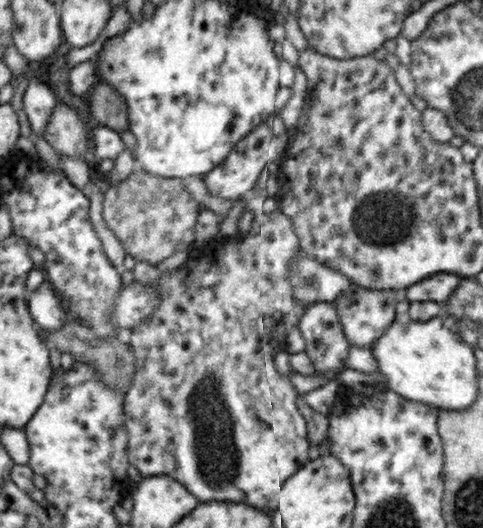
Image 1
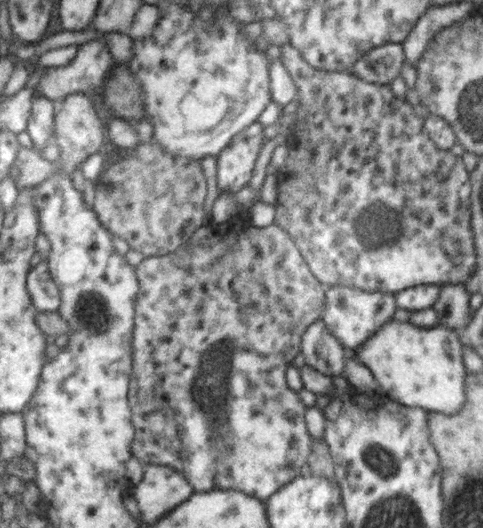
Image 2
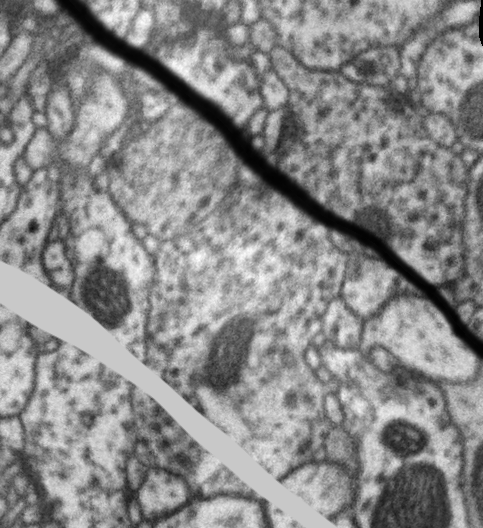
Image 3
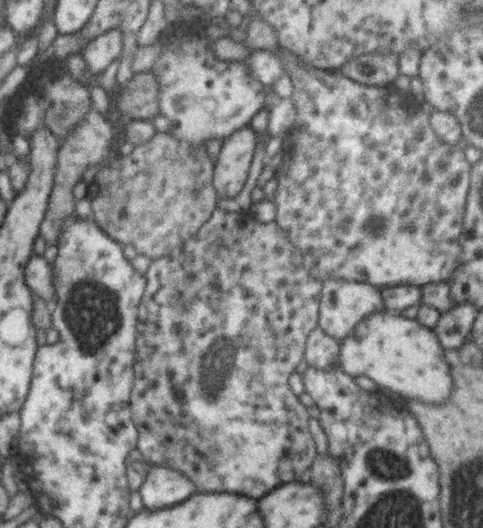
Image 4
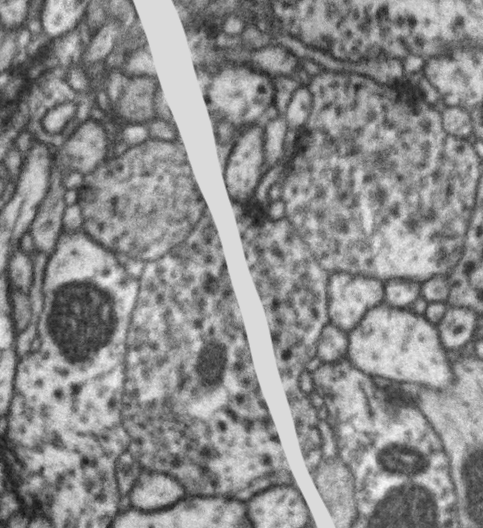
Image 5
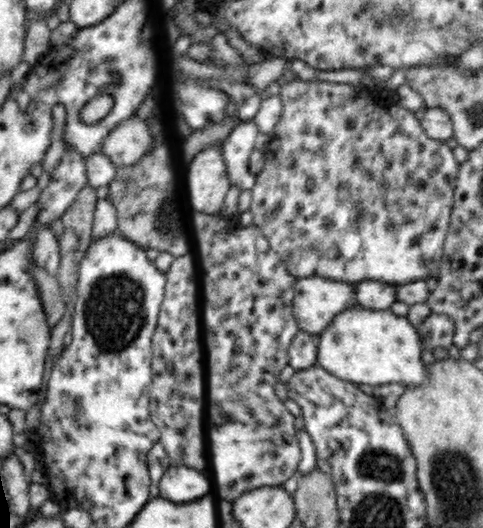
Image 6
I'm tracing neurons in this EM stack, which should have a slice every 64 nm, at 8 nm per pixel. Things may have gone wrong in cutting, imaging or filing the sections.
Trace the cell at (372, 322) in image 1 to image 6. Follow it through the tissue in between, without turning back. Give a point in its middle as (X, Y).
(319, 301)

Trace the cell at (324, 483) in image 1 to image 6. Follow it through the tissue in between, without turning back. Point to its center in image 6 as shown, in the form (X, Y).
(269, 513)

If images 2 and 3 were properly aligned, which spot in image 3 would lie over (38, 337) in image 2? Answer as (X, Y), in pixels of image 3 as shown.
(34, 346)

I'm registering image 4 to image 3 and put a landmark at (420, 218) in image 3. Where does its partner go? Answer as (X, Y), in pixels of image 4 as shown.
(424, 216)

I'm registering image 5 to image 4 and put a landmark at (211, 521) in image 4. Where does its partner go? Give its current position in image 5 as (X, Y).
(202, 524)

